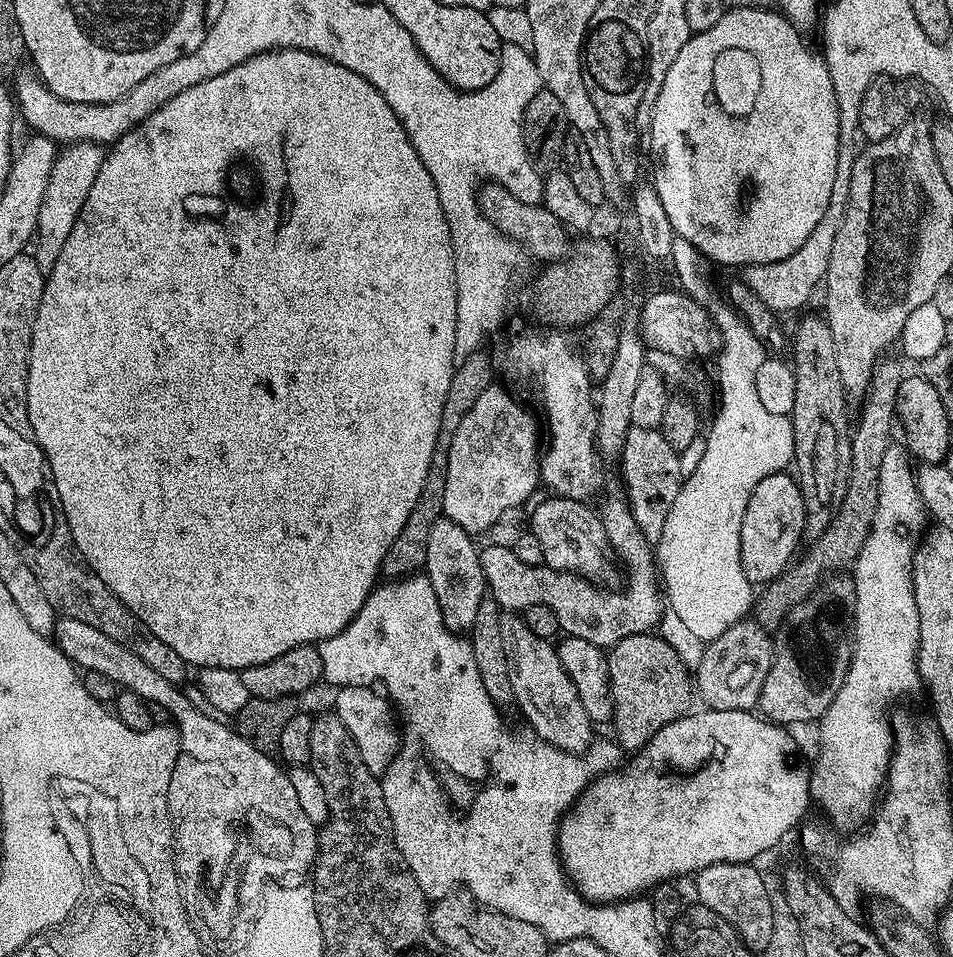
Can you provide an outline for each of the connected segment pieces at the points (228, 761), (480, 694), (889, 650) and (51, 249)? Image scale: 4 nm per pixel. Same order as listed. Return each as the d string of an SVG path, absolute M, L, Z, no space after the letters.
M69 616L57 619L54 643L61 654L75 664L77 669L84 672L98 670L98 674L106 674L106 678L110 678L121 689L138 694L143 700L164 703L166 707L174 710L174 724L180 733L180 757L174 766L172 788L168 792L168 813L173 820L190 820L190 826L176 828L176 840L180 840L180 872L188 876L188 884L194 885L196 878L200 878L202 860L214 858L216 864L212 866L212 870L216 872L218 862L222 862L222 854L230 854L230 820L294 820L294 860L298 864L315 865L318 851L317 825L312 824L310 818L306 818L285 769L269 753L258 750L252 745L252 741L241 736L235 727L228 725L227 728L224 725L227 723L223 719L209 714L203 707L200 709L188 704L187 698L180 696L181 689L177 685L162 678L162 674L155 670L150 670L150 666L146 666L146 662L142 662L142 658L134 654L134 650L122 646L122 642L114 642L110 634L102 634L102 630L95 626L86 626L86 622L78 622L78 618Z
M413 574L386 583L388 584L373 588L356 617L336 636L323 641L319 645L319 650L325 681L329 680L330 683L336 684L335 686L345 684L370 686L381 679L384 681L391 703L395 705L402 717L400 750L391 766L384 771L382 783L386 810L390 814L392 823L392 837L396 840L404 864L414 874L425 897L433 901L438 901L448 893L457 891L459 886L468 891L480 904L491 908L493 912L501 912L510 918L530 922L539 928L548 928L548 924L572 924L572 908L584 908L584 897L573 888L571 880L568 879L568 873L564 871L564 865L561 864L556 850L556 834L560 830L560 820L564 817L564 813L569 811L575 805L576 799L588 789L594 774L603 774L615 769L621 763L620 745L615 739L608 738L608 740L597 739L591 743L583 755L557 750L520 752L520 744L516 741L515 734L504 725L504 720L500 717L501 709L492 701L490 694L486 694L486 686L482 686L478 666L474 666L471 643L446 626L444 615L438 606L438 598L434 594L434 586L430 586L428 575Z
M890 446L884 452L878 474L878 502L874 522L866 538L866 546L862 546L860 557L854 565L852 584L856 588L856 604L852 661L834 702L830 702L818 721L820 757L816 760L816 772L814 768L814 779L810 784L811 799L820 803L821 810L832 816L834 823L842 828L850 828L848 830L867 825L881 799L893 748L889 709L896 704L895 700L900 700L903 696L910 695L915 688L921 687L918 667L920 615L914 602L912 556L916 553L917 543L926 528L926 513L918 494L913 465L908 465L909 453L903 447L896 447Z
M85 140L59 149L56 165L46 186L46 194L42 198L42 210L38 212L38 226L34 237L34 255L38 266L46 274L54 270L54 262L58 262L62 246L66 246L66 238L70 238L74 222L78 222L78 214L86 202L86 194L90 194L90 186L94 186L94 178L98 178L98 170L105 155L105 149L101 145Z

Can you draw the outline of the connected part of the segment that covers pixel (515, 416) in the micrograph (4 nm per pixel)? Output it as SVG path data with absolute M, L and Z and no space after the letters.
M490 386L482 390L478 402L470 406L470 414L462 418L458 434L450 446L450 466L446 470L446 494L444 516L453 520L462 530L477 534L483 528L492 528L511 508L524 504L538 488L542 432L536 429L536 420L504 388Z

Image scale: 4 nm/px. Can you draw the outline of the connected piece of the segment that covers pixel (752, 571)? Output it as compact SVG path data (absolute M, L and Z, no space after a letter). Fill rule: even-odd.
M787 471L762 478L750 494L746 514L740 523L740 557L749 582L763 586L783 574L785 568L793 563L792 555L803 536L804 499L799 483Z

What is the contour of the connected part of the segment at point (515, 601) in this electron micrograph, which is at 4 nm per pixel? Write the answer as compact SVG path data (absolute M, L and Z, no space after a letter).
M617 494L604 509L599 509L598 515L604 523L608 547L612 549L615 559L624 563L624 572L628 575L628 581L621 592L608 592L612 590L605 590L583 576L576 576L572 572L556 572L544 564L526 566L526 562L519 560L518 554L514 554L511 547L505 543L488 544L485 548L483 545L479 549L484 583L491 599L499 602L501 609L517 614L523 613L524 609L530 606L550 606L550 610L554 610L558 618L561 633L574 638L586 638L586 642L594 642L594 646L605 650L622 642L622 638L630 638L643 632L651 633L659 625L662 613L662 584L658 579L653 545L648 544L642 530L638 530L638 522L634 522L634 514L628 509L628 501L623 495Z

